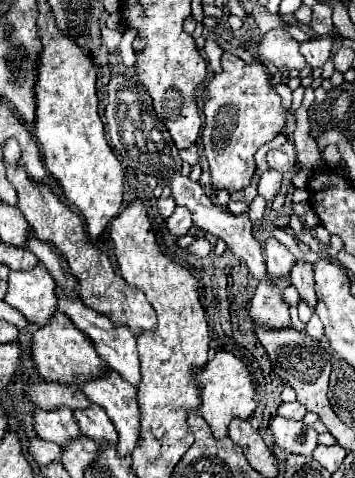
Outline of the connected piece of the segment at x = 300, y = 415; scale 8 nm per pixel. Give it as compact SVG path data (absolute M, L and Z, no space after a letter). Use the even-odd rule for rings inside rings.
M294 401L294 403L282 403L282 405L278 407L278 415L290 417L290 419L304 419L306 407L300 405L298 401Z

